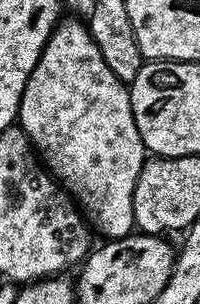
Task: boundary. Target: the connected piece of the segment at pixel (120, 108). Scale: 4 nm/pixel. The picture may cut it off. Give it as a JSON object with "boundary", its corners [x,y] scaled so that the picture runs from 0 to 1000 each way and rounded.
{"boundary":[[[330,63],[270,79],[270,102],[240,122],[240,135],[220,148],[220,161],[200,174],[200,188],[180,201],[180,214],[160,227],[160,240],[140,253],[140,266],[120,280],[120,306],[110,329],[90,349],[85,401],[100,408],[115,438],[145,451],[150,467],[190,510],[250,510],[250,533],[235,536],[255,576],[275,592],[340,632],[345,651],[400,684],[415,711],[460,737],[465,757],[490,760],[515,776],[515,789],[615,786],[625,773],[655,770],[675,757],[670,740],[670,625],[680,622],[680,595],[700,582],[700,556],[735,530],[740,500],[720,464],[700,451],[700,424],[680,411],[680,385],[660,372],[660,332],[650,329],[650,289],[635,276],[610,273],[580,240],[560,240],[560,227],[540,227],[520,188],[500,188],[500,161],[480,161],[480,135],[460,135],[450,118],[450,92],[425,72],[410,76],[390,63]]]}

